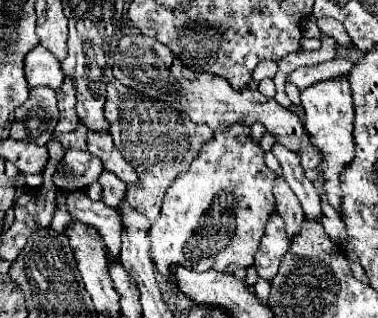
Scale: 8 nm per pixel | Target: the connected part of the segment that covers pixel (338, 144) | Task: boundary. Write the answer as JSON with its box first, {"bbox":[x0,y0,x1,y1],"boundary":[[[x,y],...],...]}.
{"bbox":[301,76,355,212],"boundary":[[[337,76],[331,80],[323,80],[317,84],[311,84],[309,88],[301,90],[301,106],[305,112],[305,128],[311,134],[313,144],[323,152],[323,164],[321,172],[327,178],[327,200],[329,204],[339,212],[341,210],[341,190],[339,190],[339,174],[349,160],[353,160],[355,144],[353,144],[353,100],[351,100],[351,88],[347,76]]]}

